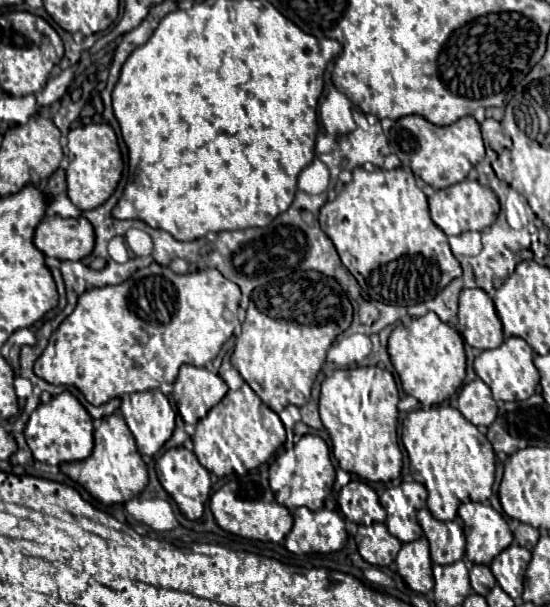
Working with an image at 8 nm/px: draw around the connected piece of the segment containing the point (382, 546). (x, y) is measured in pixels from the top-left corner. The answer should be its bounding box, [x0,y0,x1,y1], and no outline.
[354,523,402,567]

